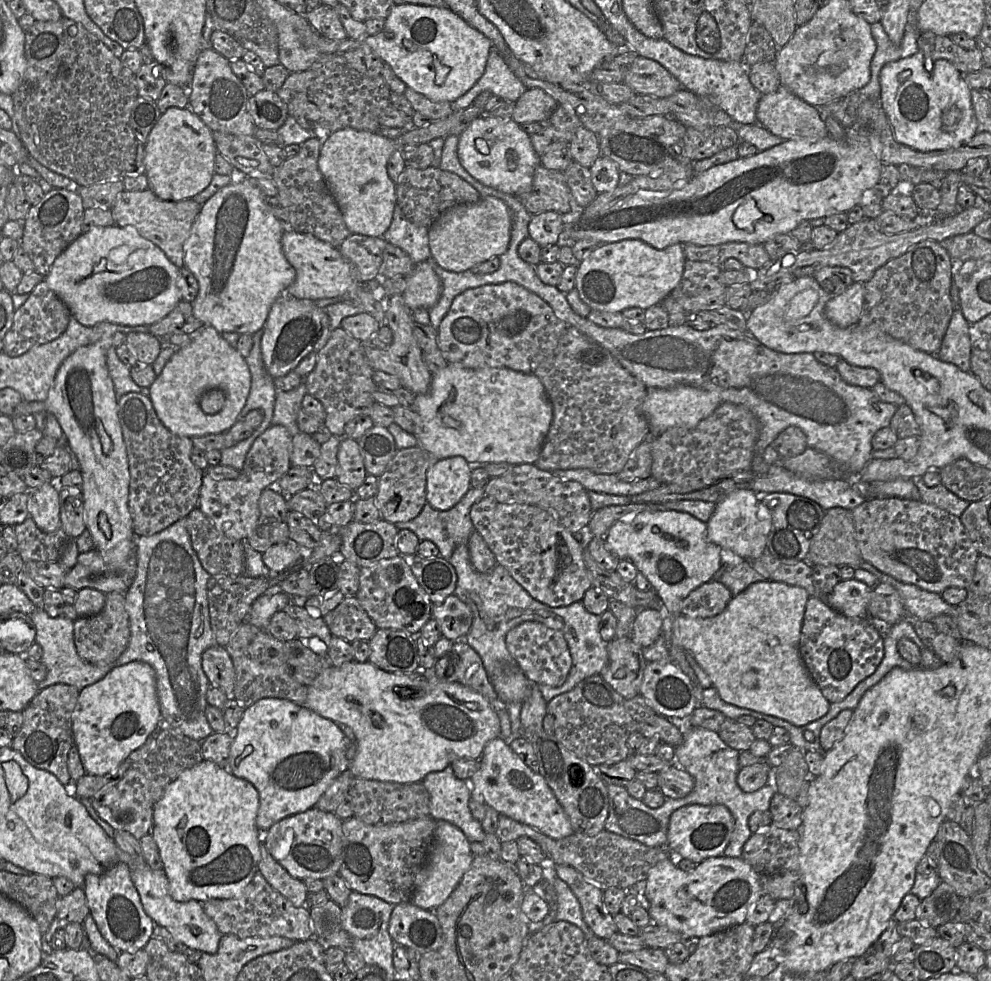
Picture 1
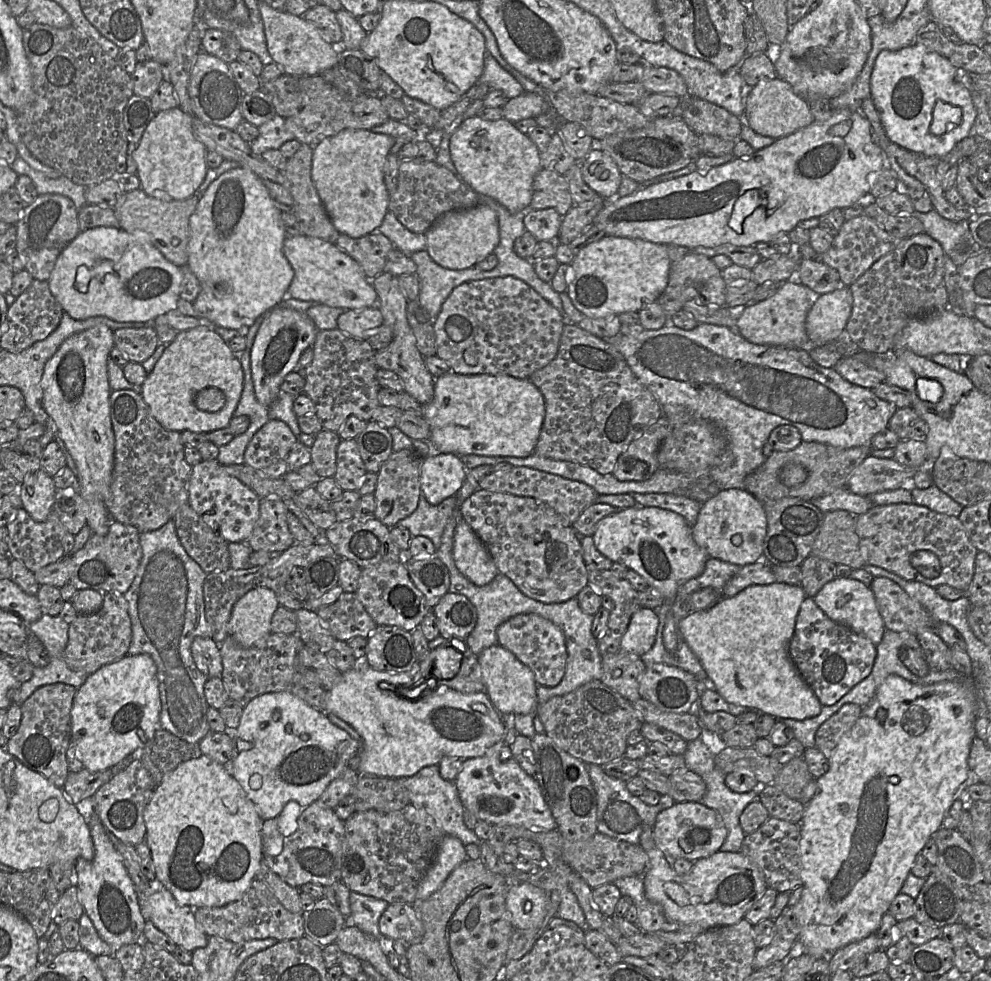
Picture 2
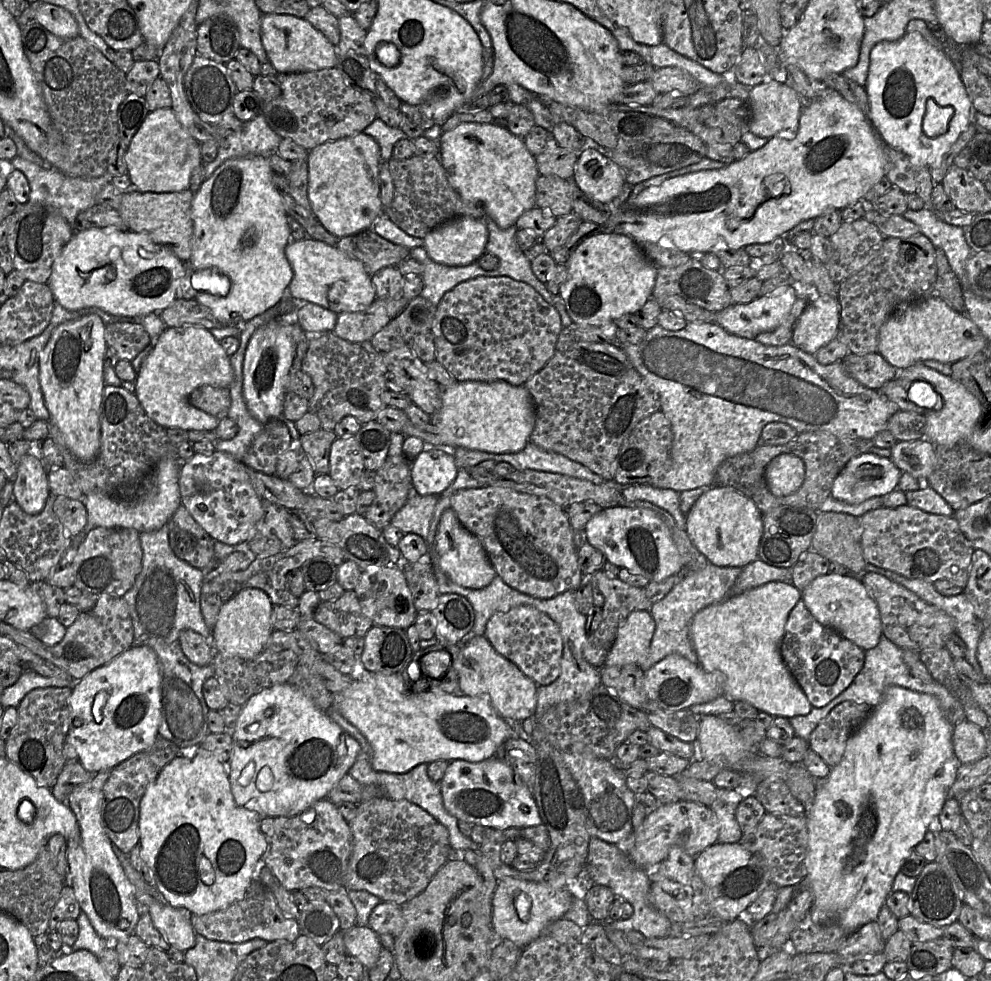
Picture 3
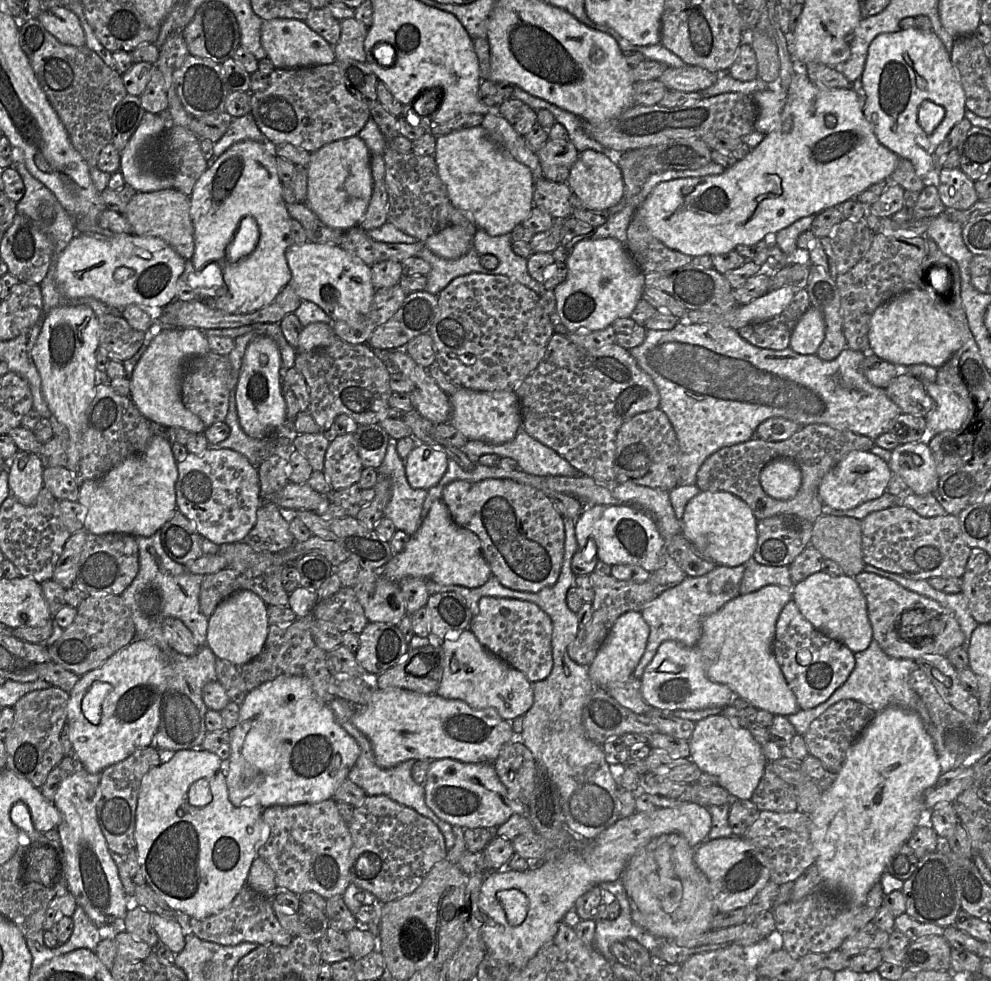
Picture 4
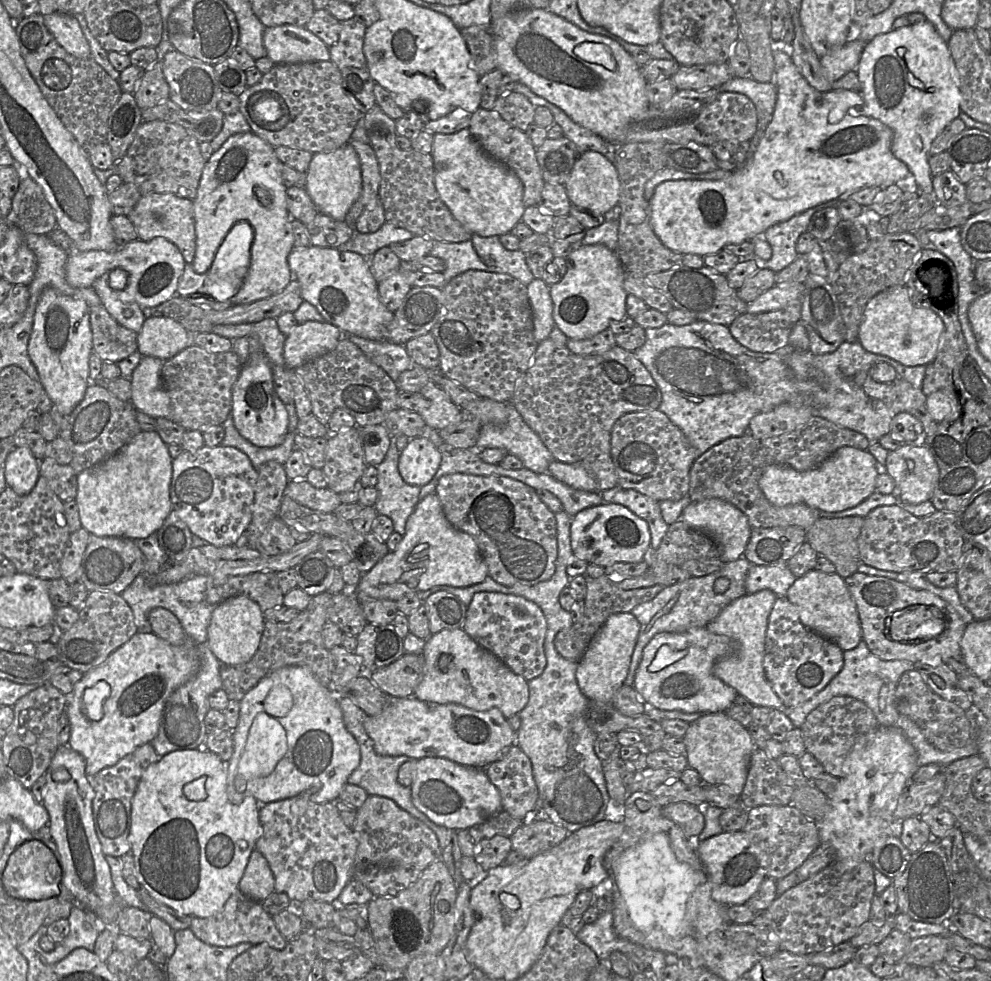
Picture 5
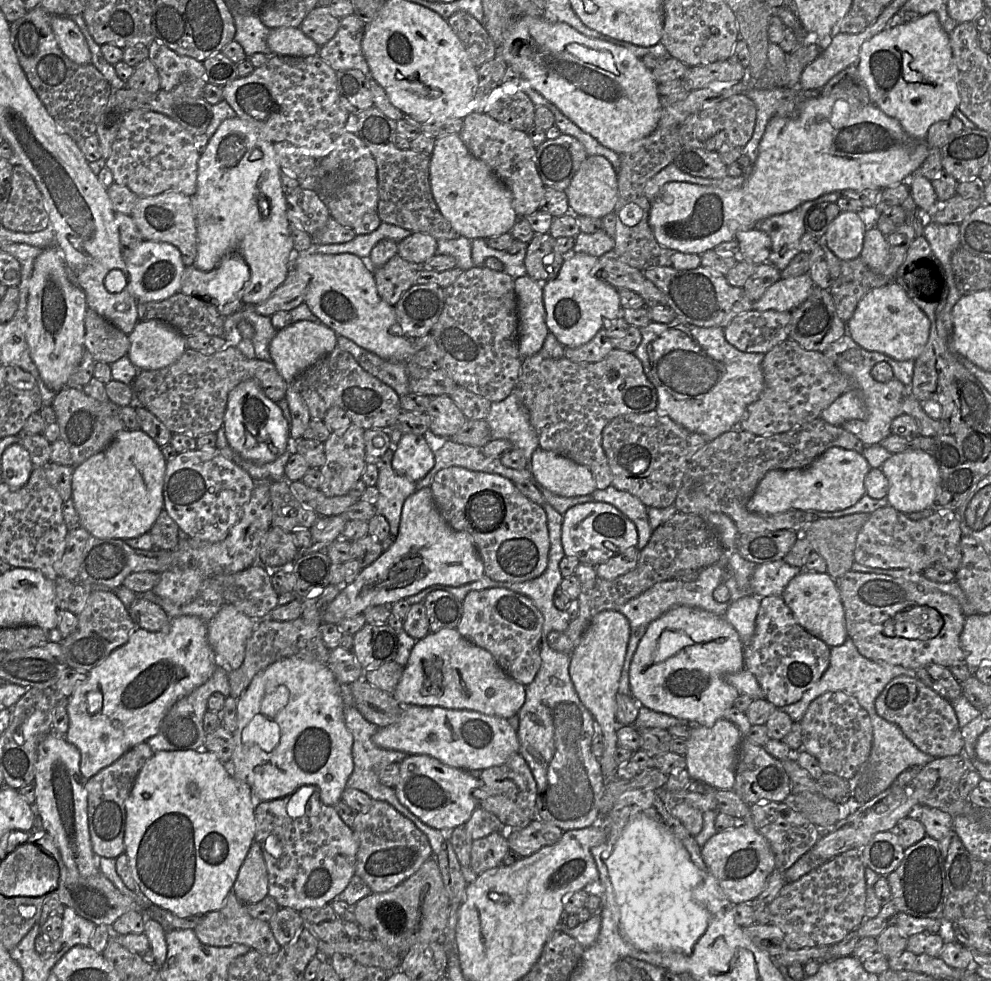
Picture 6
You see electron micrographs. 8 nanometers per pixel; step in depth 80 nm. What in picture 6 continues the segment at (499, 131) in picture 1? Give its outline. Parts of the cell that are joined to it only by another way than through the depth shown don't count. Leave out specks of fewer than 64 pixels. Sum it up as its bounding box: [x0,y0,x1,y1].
[429,134,519,240]

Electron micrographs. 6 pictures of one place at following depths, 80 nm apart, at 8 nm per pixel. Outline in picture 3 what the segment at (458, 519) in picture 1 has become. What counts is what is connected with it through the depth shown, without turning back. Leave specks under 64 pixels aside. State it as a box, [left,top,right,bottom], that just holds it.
[391,488,437,546]

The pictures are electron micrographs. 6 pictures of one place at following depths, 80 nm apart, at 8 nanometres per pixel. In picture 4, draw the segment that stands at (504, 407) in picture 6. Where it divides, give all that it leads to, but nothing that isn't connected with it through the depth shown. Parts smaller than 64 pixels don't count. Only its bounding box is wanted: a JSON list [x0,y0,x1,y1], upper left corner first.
[460,426,581,476]

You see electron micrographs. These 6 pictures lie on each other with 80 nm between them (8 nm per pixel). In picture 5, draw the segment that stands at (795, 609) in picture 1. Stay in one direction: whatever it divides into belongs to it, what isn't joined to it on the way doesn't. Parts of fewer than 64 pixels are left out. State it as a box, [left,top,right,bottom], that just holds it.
[706,589,786,711]

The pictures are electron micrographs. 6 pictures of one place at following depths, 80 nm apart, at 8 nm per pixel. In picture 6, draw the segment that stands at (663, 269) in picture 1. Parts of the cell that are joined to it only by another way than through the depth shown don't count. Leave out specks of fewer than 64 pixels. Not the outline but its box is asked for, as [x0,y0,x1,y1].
[542,253,624,347]

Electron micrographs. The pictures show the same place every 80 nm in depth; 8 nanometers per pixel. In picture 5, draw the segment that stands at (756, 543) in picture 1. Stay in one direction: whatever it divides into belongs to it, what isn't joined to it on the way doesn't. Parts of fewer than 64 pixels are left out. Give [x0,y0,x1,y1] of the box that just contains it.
[681,498,752,562]

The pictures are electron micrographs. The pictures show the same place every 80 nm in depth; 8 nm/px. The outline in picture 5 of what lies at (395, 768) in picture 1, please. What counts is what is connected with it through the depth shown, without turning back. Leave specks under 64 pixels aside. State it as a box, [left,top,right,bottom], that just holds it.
[363,696,516,769]

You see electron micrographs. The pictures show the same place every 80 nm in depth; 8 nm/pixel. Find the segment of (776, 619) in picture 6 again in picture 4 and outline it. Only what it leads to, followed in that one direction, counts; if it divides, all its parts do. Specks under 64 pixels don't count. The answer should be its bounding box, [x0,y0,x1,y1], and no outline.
[773,600,855,709]

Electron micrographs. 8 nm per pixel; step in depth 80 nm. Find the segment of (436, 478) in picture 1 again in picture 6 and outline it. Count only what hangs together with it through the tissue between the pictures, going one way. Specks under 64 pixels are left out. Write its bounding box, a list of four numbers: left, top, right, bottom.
[392,434,434,482]

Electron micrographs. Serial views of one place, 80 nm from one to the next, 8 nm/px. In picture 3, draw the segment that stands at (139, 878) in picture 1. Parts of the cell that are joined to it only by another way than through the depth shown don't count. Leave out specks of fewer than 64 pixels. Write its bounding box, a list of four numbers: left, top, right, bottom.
[148,903,196,951]

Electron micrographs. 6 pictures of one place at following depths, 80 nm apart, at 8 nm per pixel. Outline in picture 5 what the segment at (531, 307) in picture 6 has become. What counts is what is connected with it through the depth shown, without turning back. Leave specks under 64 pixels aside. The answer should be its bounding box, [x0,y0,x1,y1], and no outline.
[527,278,556,343]

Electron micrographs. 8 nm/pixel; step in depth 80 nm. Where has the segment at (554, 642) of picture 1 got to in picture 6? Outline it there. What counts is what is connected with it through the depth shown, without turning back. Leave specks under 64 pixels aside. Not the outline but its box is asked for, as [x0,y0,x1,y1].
[456,588,543,686]

